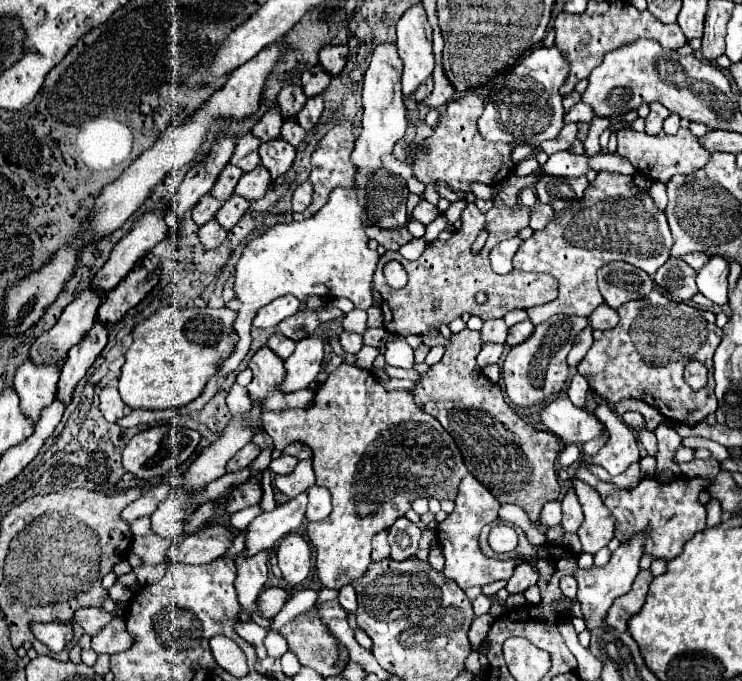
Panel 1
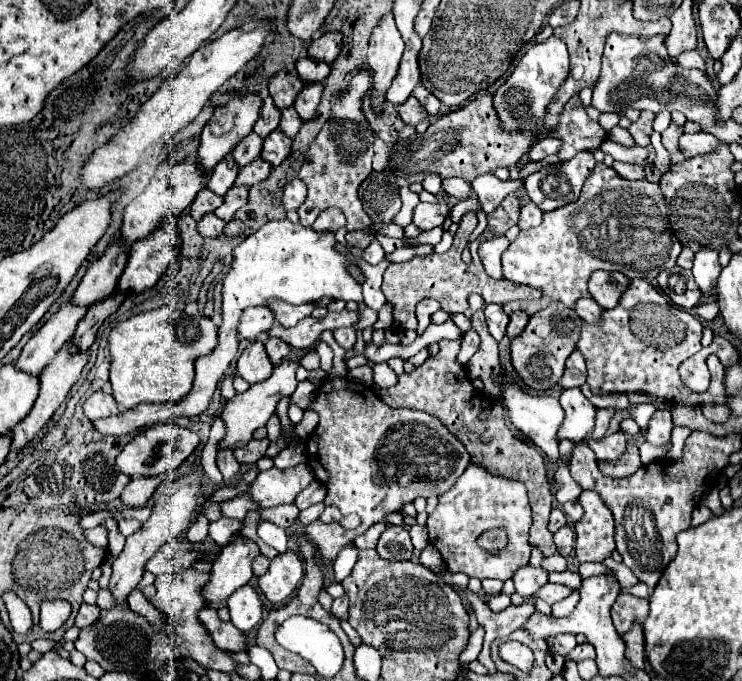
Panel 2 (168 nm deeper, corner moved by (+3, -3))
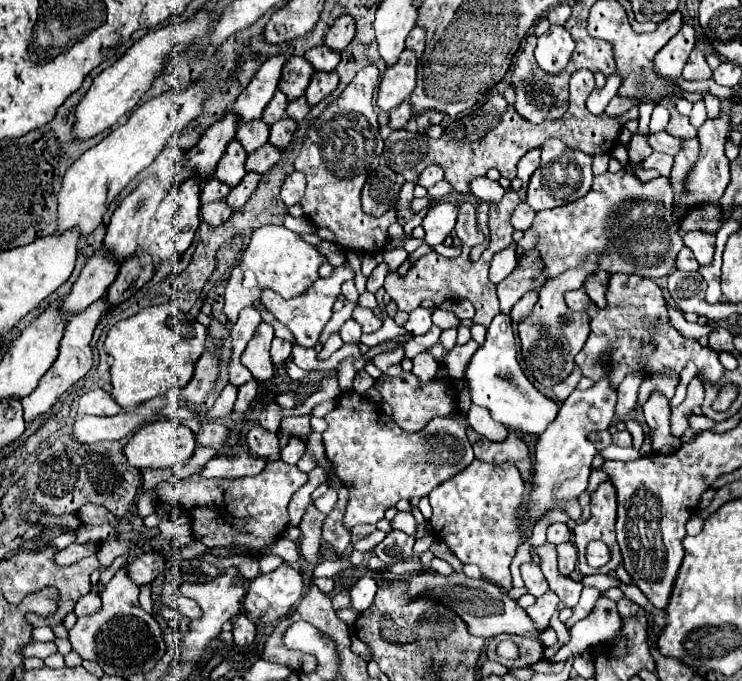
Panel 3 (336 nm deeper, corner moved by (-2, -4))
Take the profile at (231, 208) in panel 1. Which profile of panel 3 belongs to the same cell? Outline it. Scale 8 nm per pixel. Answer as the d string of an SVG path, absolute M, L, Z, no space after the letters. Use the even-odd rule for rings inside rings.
M246 173L244 179L240 181L240 185L236 185L228 197L226 197L226 205L232 209L232 211L238 211L244 207L244 203L250 199L250 195L254 193L254 189L258 187L258 181L260 181L260 175L258 173Z

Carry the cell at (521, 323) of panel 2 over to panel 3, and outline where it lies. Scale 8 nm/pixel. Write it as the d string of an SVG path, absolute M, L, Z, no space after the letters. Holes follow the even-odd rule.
M526 293L514 307L512 307L512 313L510 313L510 317L512 317L512 321L518 325L520 321L524 321L524 317L528 317L528 313L532 313L532 307L534 307L534 303L538 301L538 295L536 293Z

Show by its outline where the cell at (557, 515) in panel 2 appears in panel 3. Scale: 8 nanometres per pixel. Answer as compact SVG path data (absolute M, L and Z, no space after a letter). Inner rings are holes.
M552 523L548 527L548 541L554 545L560 545L564 541L570 541L570 529L566 527L566 523Z

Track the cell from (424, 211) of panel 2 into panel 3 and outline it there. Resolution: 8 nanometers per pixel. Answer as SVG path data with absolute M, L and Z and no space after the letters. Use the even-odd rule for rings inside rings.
M454 203L432 205L422 219L422 227L426 231L424 241L432 247L440 245L446 239L446 235L452 233L456 225L456 215L458 215L458 207Z

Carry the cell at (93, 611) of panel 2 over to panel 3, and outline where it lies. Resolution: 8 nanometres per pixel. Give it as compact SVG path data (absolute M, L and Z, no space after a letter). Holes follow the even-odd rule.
M88 593L86 597L80 597L78 603L76 603L76 617L86 617L86 615L92 615L92 613L98 613L102 607L100 603L100 595L98 593Z

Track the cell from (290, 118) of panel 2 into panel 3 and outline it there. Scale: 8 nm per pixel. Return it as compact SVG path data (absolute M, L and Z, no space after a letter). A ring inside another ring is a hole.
M300 97L300 99L296 99L296 101L290 101L290 105L288 105L288 109L286 109L286 115L288 115L292 121L300 123L300 121L306 119L308 111L310 111L310 107L308 107L306 99Z

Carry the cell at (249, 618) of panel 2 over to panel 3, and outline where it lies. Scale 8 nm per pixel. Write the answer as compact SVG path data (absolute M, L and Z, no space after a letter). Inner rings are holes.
M240 613L236 623L234 623L232 633L234 633L234 643L236 645L240 645L240 647L250 645L254 641L254 637L256 637L256 625L254 625L252 619L248 619L246 613Z

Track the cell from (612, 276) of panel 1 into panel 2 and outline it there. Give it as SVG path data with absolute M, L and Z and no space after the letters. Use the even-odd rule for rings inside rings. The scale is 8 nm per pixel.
M597 270L591 274L589 294L601 308L615 308L615 302L619 302L619 296L623 294L623 288L627 288L627 284L629 278L621 272Z

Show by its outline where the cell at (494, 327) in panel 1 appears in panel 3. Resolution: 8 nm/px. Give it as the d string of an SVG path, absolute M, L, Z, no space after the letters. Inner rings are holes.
M470 339L466 345L456 345L448 355L444 355L444 349L440 343L436 343L432 349L428 349L428 353L432 353L436 357L438 363L442 363L448 369L448 375L452 379L462 379L464 377L464 369L468 369L468 361L472 359L472 353L476 353L480 345Z

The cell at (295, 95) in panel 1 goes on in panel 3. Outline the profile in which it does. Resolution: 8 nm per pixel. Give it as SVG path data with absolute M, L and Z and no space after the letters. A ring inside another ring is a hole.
M290 57L282 69L278 89L288 97L288 101L294 101L296 97L302 97L306 93L312 73L314 69L304 57Z

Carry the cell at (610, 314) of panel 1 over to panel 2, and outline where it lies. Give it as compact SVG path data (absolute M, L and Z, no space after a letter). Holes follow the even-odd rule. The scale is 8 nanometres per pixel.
M581 298L581 300L577 300L577 304L575 304L575 312L585 320L585 322L589 322L589 324L595 324L595 320L599 320L599 316L601 316L601 308L599 308L599 304L595 304L595 300L591 300L591 298Z

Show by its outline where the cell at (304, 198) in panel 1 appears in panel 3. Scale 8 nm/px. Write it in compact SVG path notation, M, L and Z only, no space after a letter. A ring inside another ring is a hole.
M294 171L282 185L282 191L280 191L280 197L284 201L286 207L292 207L296 205L302 197L304 197L304 189L306 189L306 179L300 171Z

